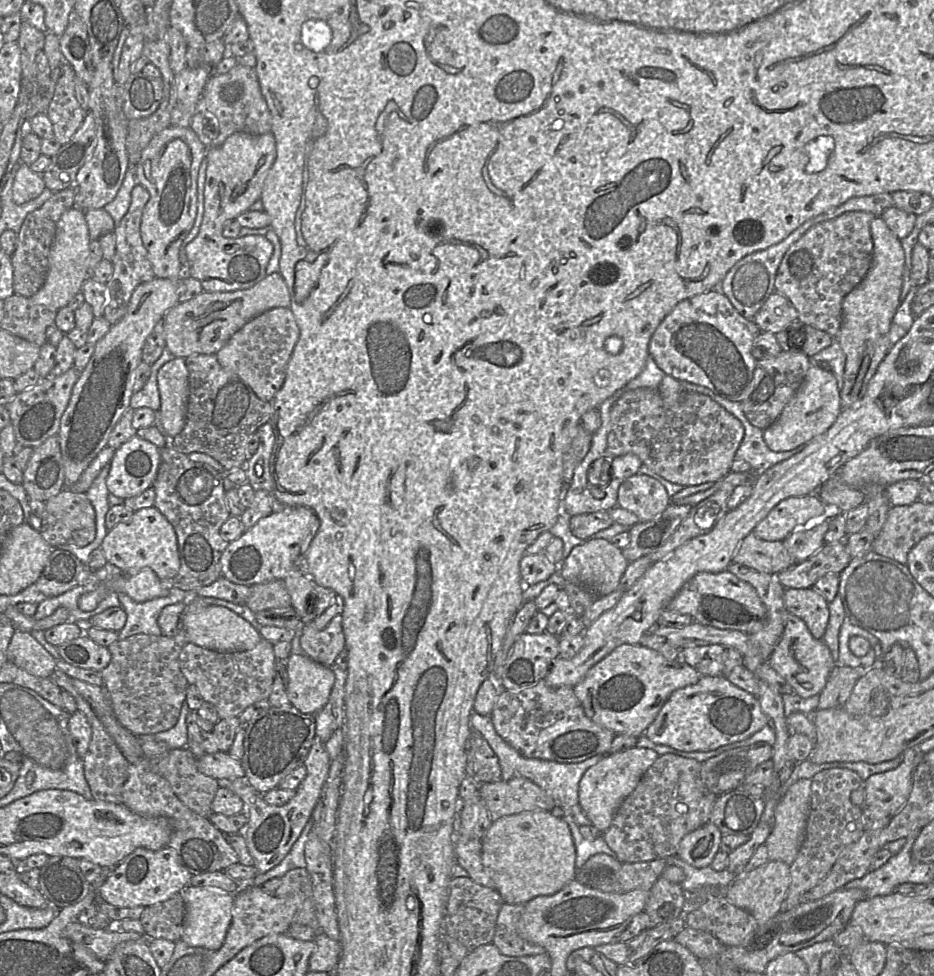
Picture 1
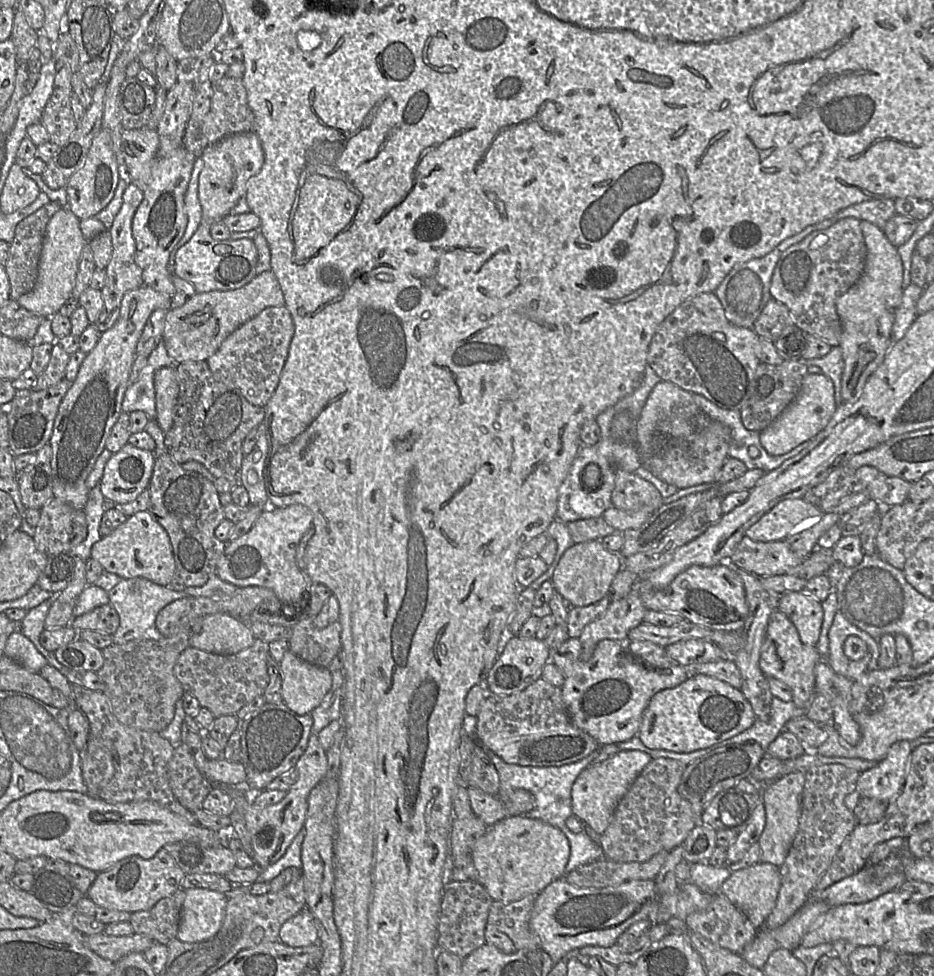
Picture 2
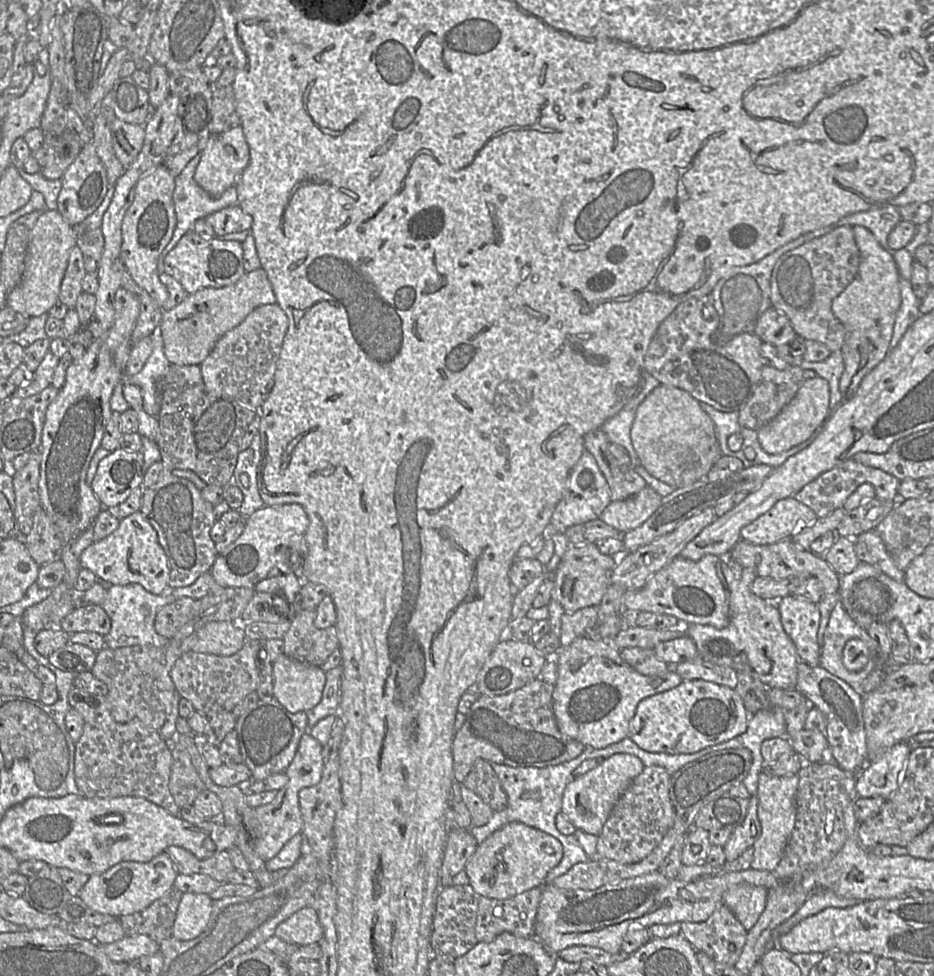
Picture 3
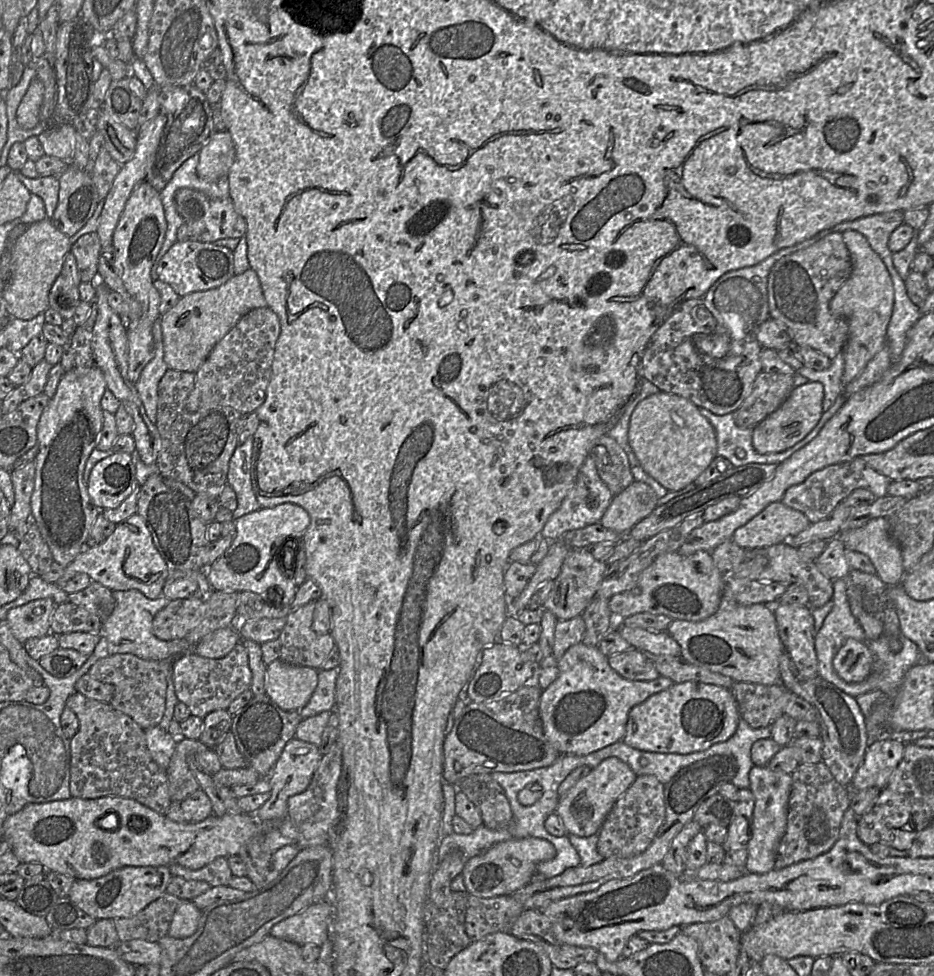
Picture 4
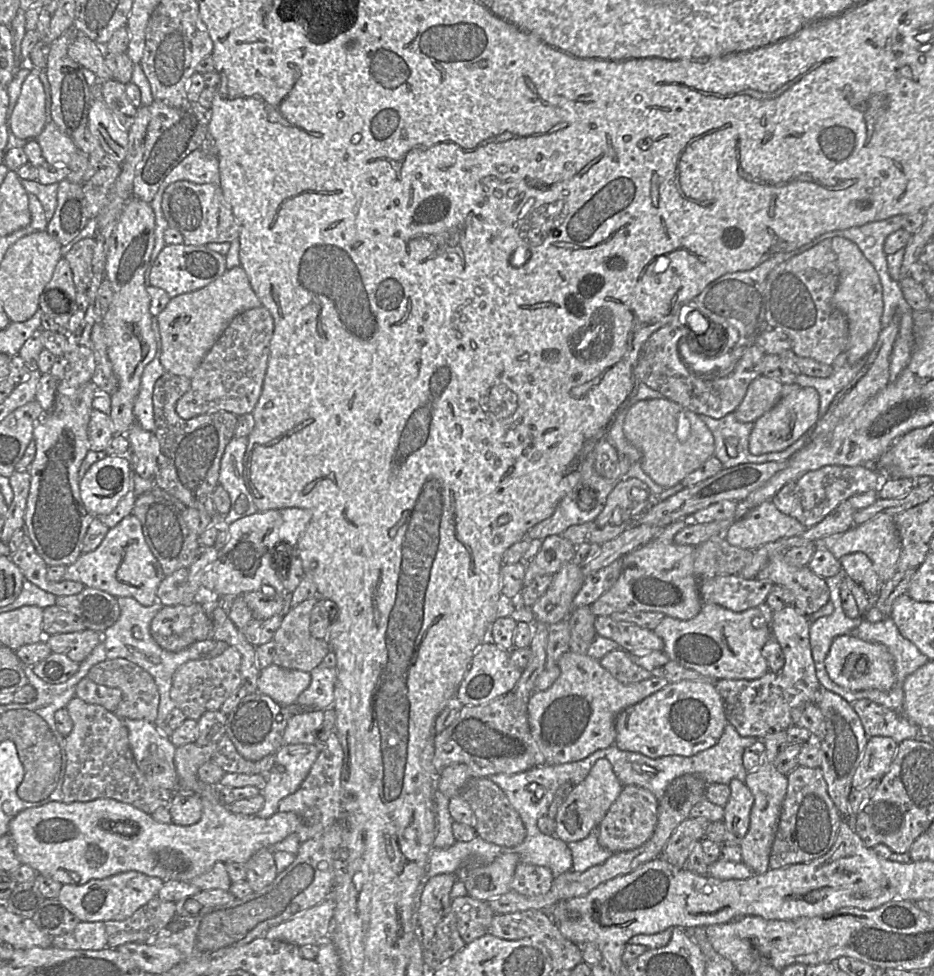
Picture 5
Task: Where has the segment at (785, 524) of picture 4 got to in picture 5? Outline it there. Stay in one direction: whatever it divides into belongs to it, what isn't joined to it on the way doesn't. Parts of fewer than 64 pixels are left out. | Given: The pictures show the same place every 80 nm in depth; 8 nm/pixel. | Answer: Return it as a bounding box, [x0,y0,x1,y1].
[723,500,806,550]

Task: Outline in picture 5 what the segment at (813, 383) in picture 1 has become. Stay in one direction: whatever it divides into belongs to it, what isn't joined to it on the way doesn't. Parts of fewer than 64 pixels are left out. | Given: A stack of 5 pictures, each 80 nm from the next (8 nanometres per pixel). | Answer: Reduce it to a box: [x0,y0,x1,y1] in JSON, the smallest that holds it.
[749,387,820,455]

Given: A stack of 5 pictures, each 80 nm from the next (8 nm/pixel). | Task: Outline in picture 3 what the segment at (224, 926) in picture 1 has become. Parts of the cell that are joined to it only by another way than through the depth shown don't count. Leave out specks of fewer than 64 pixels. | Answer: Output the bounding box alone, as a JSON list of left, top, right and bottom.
[172,893,212,941]

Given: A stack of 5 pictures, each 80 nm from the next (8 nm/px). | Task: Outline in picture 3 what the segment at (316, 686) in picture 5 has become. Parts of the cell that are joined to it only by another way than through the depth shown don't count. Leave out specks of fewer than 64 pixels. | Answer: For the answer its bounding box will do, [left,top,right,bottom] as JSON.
[306,667,342,730]

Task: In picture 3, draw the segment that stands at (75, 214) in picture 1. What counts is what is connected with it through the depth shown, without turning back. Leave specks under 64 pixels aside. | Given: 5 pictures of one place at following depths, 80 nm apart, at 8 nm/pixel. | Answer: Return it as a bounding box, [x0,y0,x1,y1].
[6,210,77,318]

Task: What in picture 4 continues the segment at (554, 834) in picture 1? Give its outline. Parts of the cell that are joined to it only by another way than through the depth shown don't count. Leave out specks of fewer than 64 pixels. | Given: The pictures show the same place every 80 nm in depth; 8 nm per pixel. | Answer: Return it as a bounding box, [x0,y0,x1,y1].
[462,837,555,898]

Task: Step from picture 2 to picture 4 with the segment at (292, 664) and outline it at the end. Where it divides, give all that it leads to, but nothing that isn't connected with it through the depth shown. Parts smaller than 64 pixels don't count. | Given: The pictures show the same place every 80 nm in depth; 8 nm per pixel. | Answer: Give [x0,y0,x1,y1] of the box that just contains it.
[265,659,318,711]

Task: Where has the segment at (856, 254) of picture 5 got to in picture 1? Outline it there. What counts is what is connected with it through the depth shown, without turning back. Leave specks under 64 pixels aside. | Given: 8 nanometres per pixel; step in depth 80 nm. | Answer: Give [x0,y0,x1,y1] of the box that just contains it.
[835,217,905,408]

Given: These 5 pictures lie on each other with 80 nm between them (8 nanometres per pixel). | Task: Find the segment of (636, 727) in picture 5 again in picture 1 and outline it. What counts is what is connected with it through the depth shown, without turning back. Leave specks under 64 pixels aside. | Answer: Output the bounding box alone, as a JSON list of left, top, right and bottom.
[644,676,767,751]

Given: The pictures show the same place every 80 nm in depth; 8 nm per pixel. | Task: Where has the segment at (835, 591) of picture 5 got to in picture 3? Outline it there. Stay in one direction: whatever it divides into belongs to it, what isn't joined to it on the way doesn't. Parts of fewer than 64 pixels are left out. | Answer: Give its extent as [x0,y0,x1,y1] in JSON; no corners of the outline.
[819,600,877,683]

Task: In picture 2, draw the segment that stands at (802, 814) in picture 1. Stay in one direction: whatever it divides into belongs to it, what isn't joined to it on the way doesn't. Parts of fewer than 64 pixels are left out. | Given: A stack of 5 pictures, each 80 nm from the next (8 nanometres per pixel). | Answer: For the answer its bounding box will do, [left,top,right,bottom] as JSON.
[758,772,804,867]

